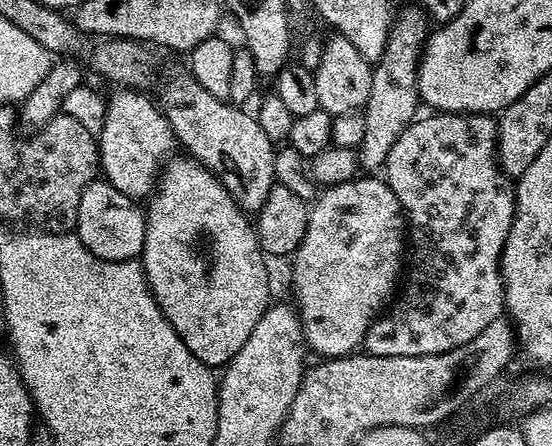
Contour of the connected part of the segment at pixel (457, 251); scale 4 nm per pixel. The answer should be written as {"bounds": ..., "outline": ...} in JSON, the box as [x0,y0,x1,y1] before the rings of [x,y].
{"bounds":[364,112,516,356],"outline":[[[481,112],[426,115],[430,116],[415,119],[396,138],[384,165],[386,185],[396,194],[408,229],[408,275],[392,307],[366,331],[364,348],[371,356],[427,356],[456,350],[456,346],[472,342],[484,326],[500,319],[506,306],[500,261],[514,221],[516,188],[498,167],[497,119]]]}

